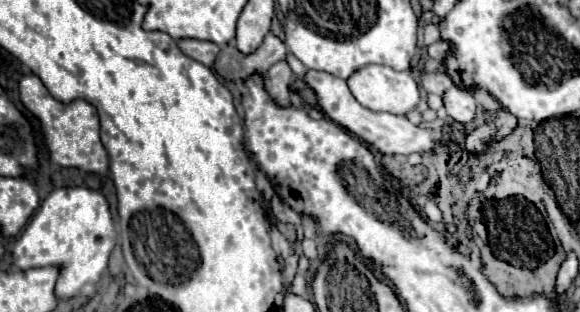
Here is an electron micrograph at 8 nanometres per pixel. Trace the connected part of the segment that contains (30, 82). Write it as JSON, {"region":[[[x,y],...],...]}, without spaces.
{"region":[[[25,74],[19,80],[19,98],[23,106],[39,120],[41,132],[49,150],[49,160],[53,164],[71,166],[71,168],[79,168],[83,172],[93,172],[101,176],[107,174],[109,162],[107,162],[107,152],[99,138],[99,116],[91,104],[83,100],[61,104],[49,94],[45,84],[35,74]]]}

